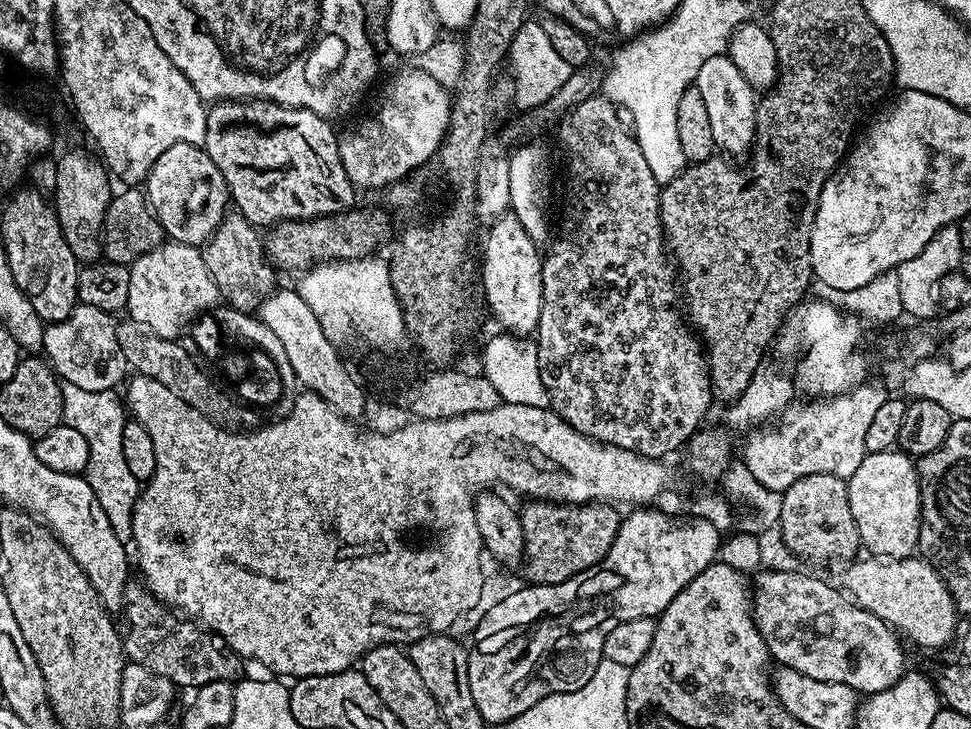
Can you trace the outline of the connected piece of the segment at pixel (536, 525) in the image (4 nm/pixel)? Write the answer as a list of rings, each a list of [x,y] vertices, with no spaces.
[[[532,498],[528,505],[519,509],[518,515],[522,522],[524,535],[524,568],[525,581],[528,584],[561,584],[566,578],[574,578],[582,570],[594,566],[610,550],[614,538],[620,529],[622,512],[617,505],[603,502],[589,502],[579,506],[561,504],[551,500]]]

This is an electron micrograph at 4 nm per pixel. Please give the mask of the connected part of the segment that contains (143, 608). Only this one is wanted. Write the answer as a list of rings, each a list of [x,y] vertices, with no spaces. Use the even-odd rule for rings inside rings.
[[[130,582],[124,588],[122,613],[128,623],[123,633],[124,655],[133,664],[141,664],[166,677],[177,689],[195,690],[210,682],[236,682],[241,679],[239,656],[215,632],[209,632],[191,618],[177,614],[143,583]]]

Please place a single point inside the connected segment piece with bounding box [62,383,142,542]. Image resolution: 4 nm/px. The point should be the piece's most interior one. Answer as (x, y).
(97, 416)

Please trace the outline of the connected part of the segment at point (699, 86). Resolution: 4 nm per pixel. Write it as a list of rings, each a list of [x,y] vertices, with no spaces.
[[[727,54],[712,56],[709,61],[703,62],[701,69],[698,70],[694,86],[706,102],[717,149],[732,158],[737,158],[736,156],[742,155],[743,152],[745,155],[756,142],[758,96],[750,82],[742,78],[742,70],[734,66],[732,57]]]

